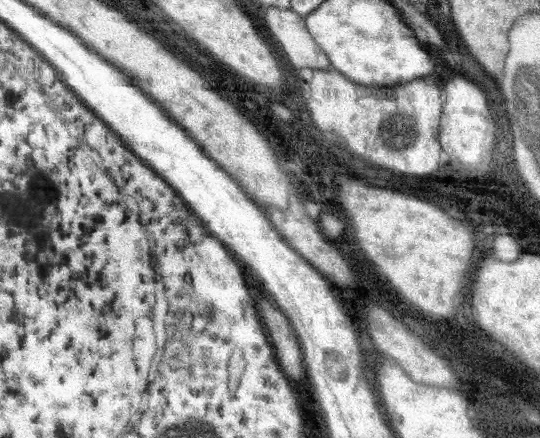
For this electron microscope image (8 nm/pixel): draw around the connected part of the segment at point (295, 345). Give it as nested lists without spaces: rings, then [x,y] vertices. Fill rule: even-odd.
[[[259,296],[255,304],[259,304],[263,324],[267,324],[271,344],[275,344],[275,348],[279,350],[277,357],[279,364],[282,364],[283,372],[287,372],[287,376],[291,376],[293,380],[303,380],[305,353],[301,352],[300,340],[297,340],[297,333],[293,330],[294,325],[291,324],[289,317],[282,309],[277,308],[273,300],[265,296]]]

